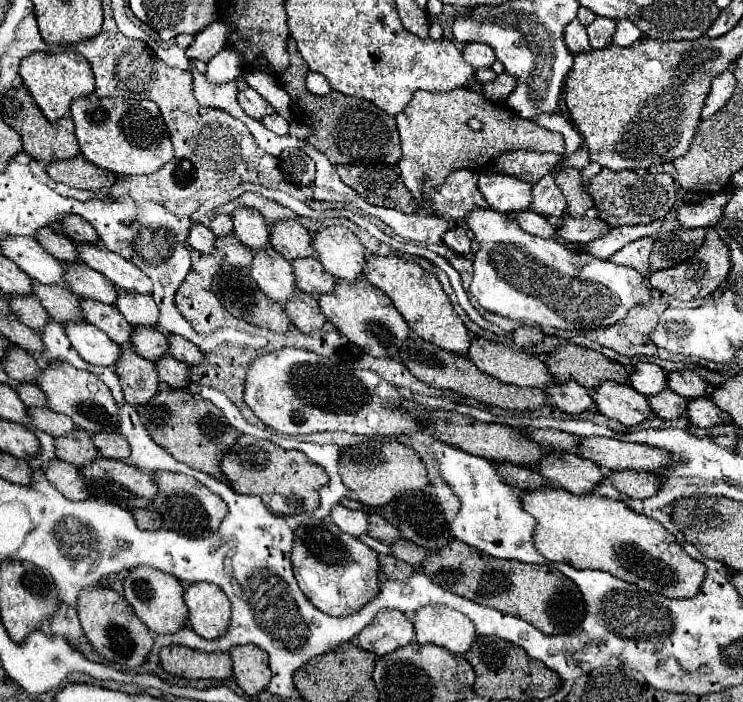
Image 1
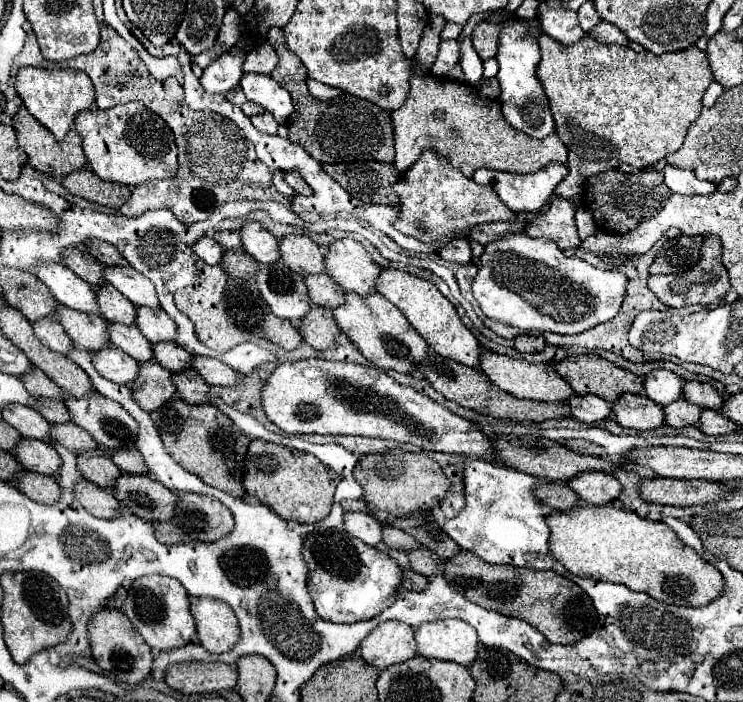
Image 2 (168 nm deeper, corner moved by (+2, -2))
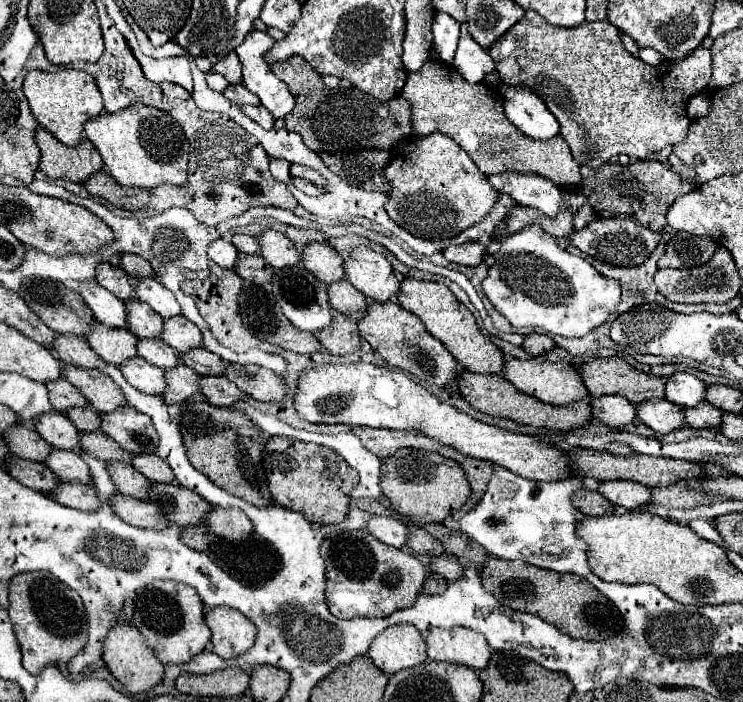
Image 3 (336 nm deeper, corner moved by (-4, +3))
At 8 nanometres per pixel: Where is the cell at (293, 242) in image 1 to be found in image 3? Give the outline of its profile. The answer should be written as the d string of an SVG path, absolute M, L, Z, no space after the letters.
M311 242L301 250L301 262L303 266L315 274L315 278L321 278L321 282L331 284L341 280L343 274L343 258L325 242Z

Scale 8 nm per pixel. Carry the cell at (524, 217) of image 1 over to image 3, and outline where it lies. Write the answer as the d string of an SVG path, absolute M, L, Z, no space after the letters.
M435 132L425 138L413 138L409 140L409 144L401 144L393 152L393 158L395 160L385 168L385 176L393 186L389 194L391 200L385 204L385 210L391 220L395 220L401 228L409 230L413 236L427 240L449 240L465 228L481 222L499 202L499 192L489 184L487 176L481 174L475 162L467 156L467 152L445 134Z

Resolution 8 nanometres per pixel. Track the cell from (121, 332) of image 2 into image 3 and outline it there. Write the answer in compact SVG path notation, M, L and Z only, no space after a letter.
M137 338L137 354L159 368L171 368L181 362L181 354L161 338Z

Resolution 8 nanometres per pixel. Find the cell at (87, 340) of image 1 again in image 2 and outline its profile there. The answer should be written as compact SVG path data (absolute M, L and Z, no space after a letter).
M111 345L107 351L97 351L91 355L95 359L95 369L109 381L117 385L129 385L131 381L137 379L139 373L139 363L123 353L119 347Z

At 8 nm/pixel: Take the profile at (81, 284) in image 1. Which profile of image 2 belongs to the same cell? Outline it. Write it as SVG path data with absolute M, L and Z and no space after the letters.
M109 283L97 289L97 299L101 307L101 317L107 319L109 323L123 323L123 325L135 323L137 307L127 297L119 295L119 291Z

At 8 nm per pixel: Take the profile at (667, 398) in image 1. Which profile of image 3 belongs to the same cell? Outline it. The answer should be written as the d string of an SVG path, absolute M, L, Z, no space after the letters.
M701 402L701 406L683 408L683 414L691 428L719 428L723 412L709 402Z

